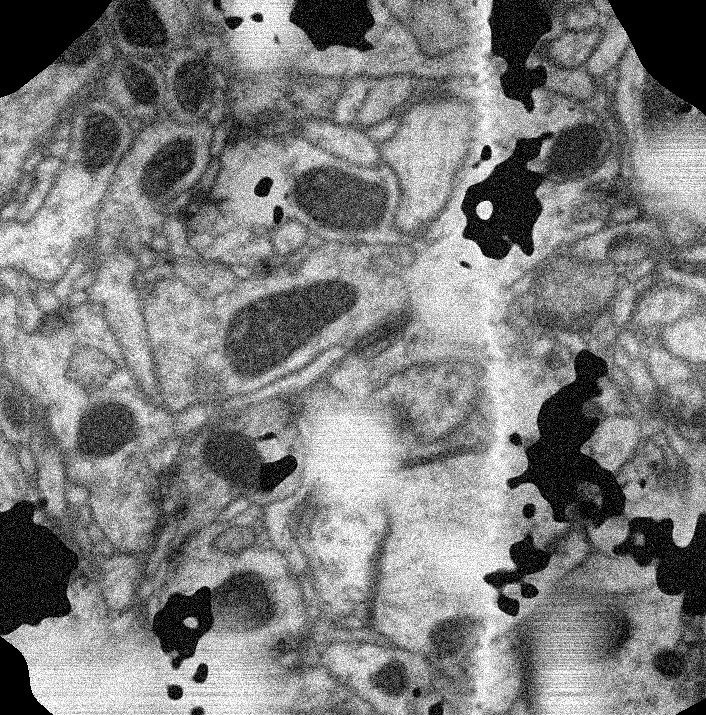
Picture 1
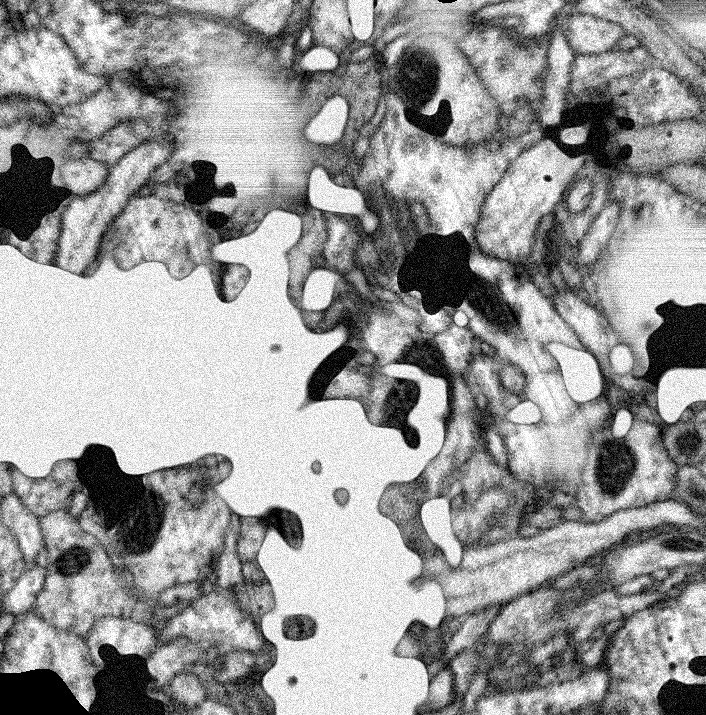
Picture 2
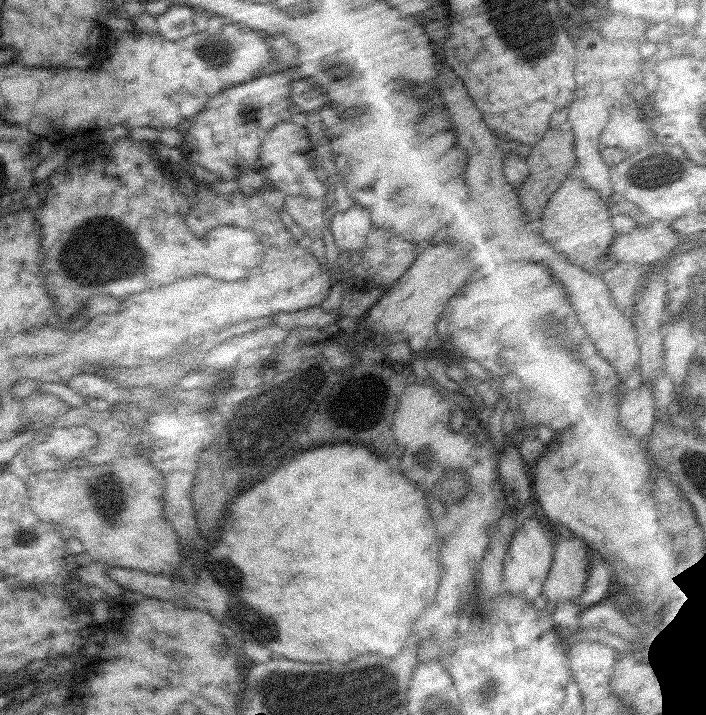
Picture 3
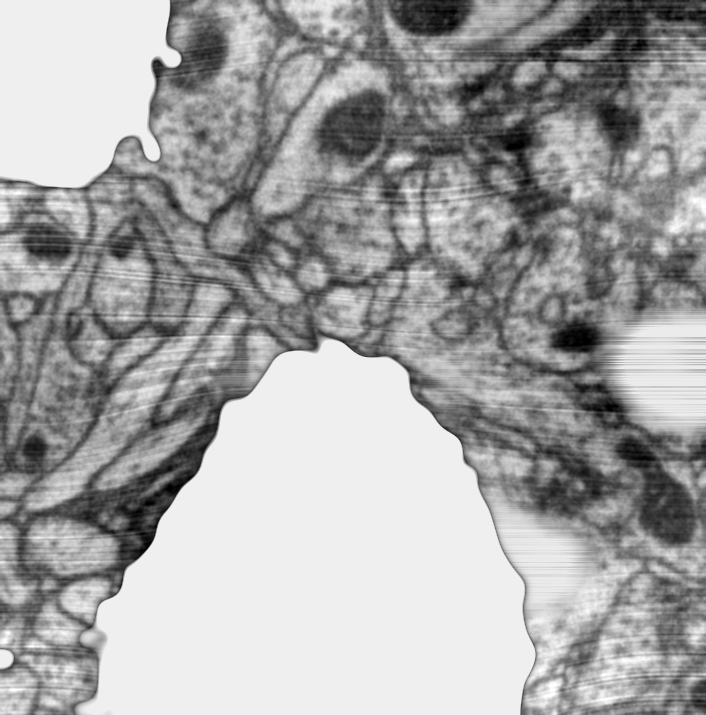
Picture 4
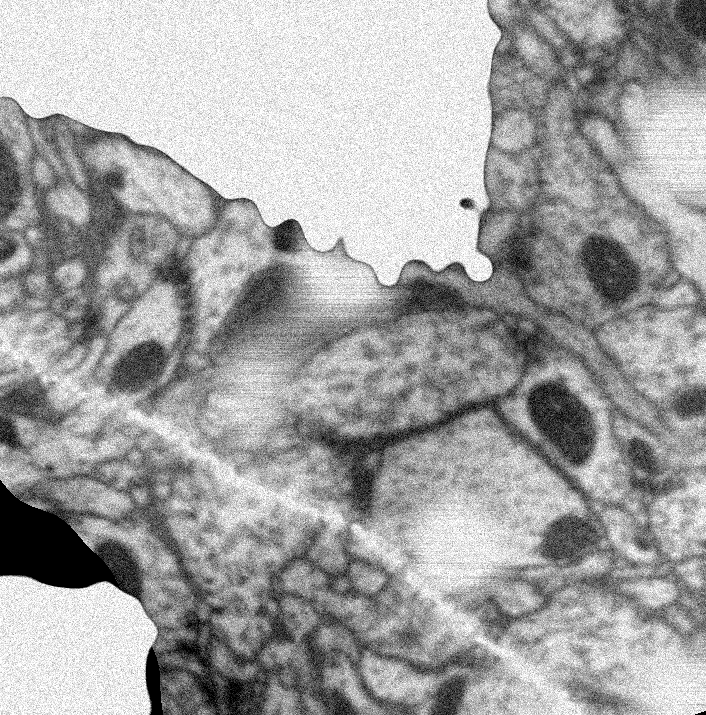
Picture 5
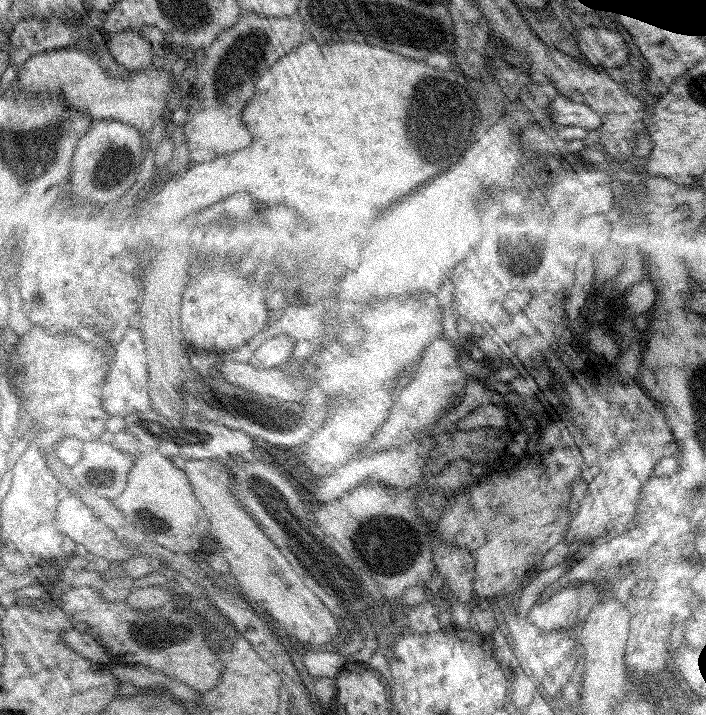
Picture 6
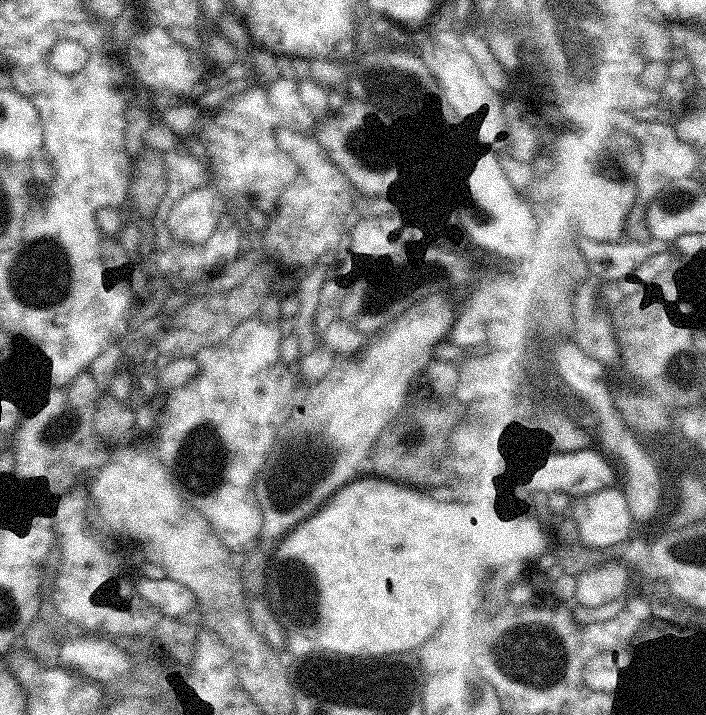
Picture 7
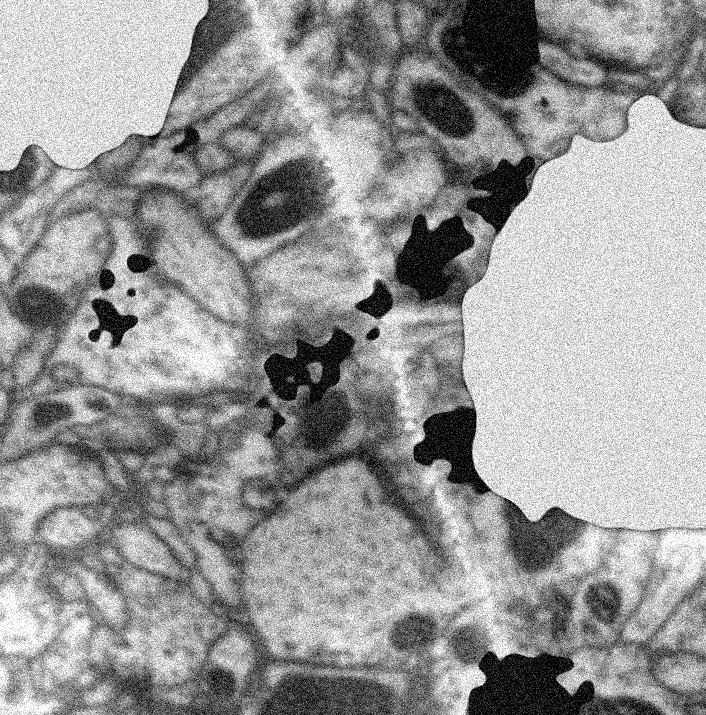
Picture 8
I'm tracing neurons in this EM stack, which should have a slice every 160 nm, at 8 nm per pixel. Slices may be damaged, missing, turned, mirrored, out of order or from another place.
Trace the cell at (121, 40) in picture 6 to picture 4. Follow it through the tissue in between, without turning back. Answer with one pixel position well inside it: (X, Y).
(49, 625)

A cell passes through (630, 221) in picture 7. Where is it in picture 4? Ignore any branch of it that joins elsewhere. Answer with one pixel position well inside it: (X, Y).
(65, 204)

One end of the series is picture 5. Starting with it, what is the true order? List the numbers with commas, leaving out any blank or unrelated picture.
5, 2, 1, 8, 3, 4, 7, 6

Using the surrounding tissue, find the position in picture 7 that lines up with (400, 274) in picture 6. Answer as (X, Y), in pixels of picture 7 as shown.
(329, 441)

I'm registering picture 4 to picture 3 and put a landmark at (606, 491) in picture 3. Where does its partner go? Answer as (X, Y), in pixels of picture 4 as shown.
(15, 554)

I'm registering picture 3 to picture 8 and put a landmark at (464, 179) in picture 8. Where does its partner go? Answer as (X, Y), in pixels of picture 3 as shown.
(251, 167)

